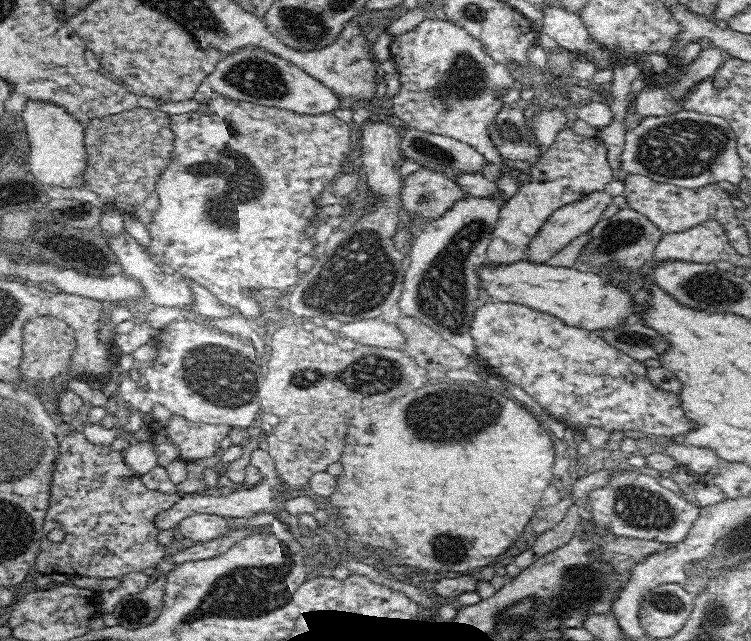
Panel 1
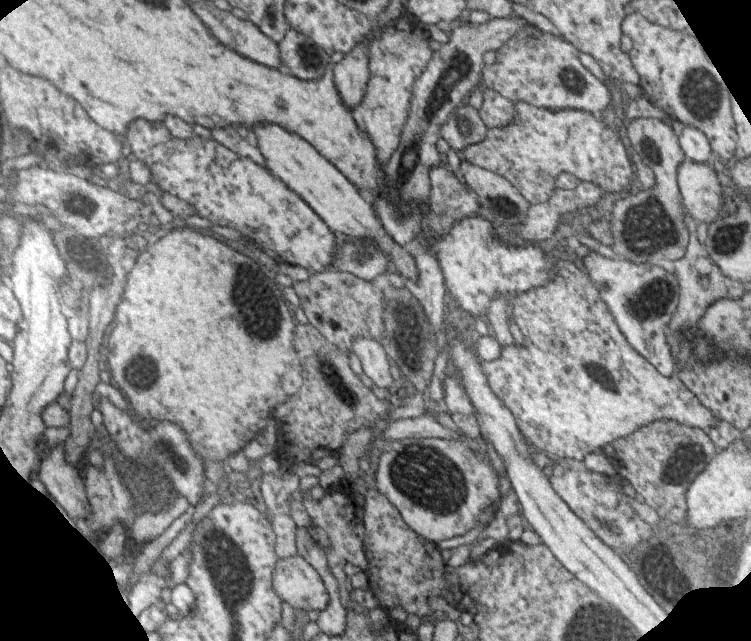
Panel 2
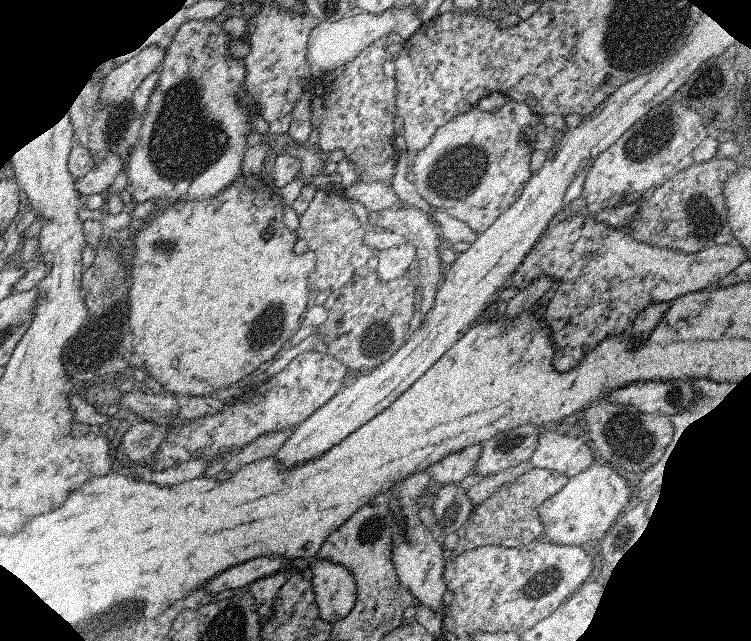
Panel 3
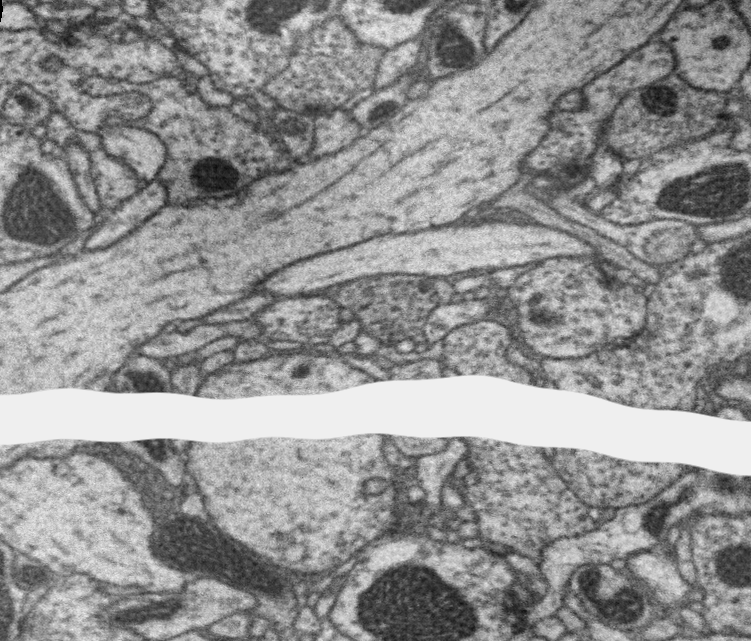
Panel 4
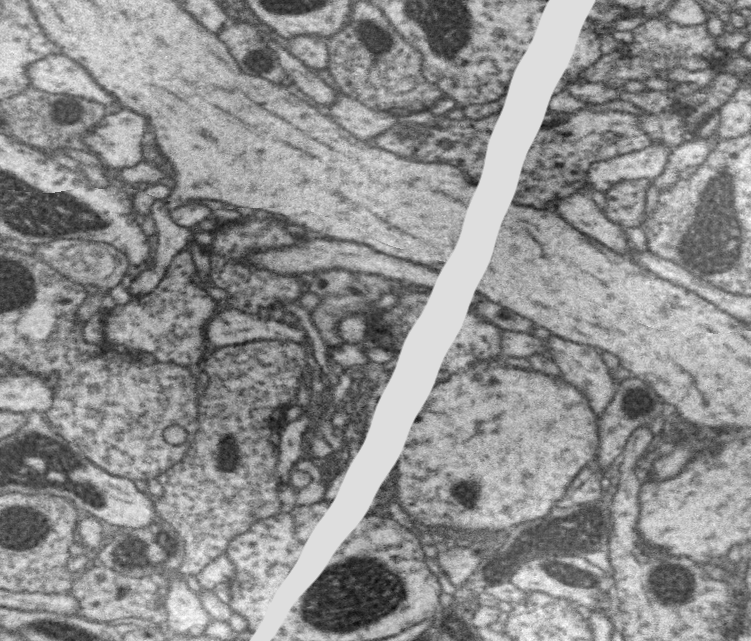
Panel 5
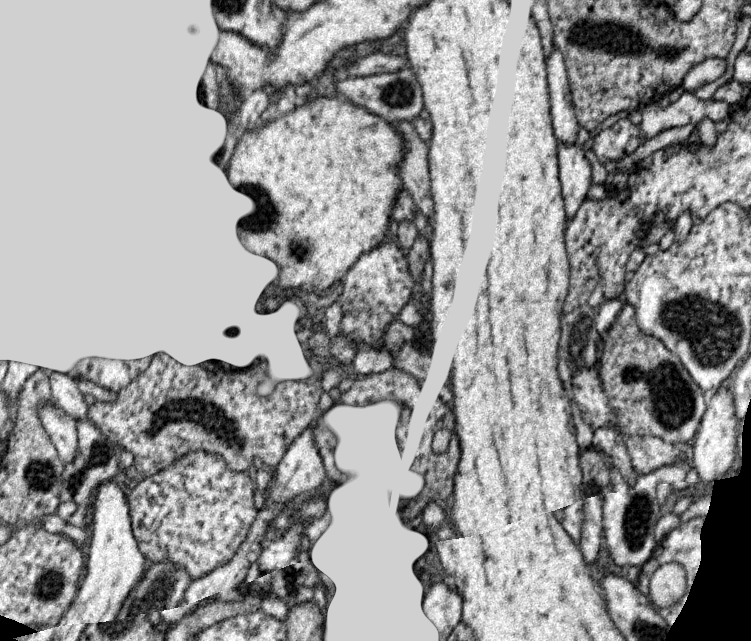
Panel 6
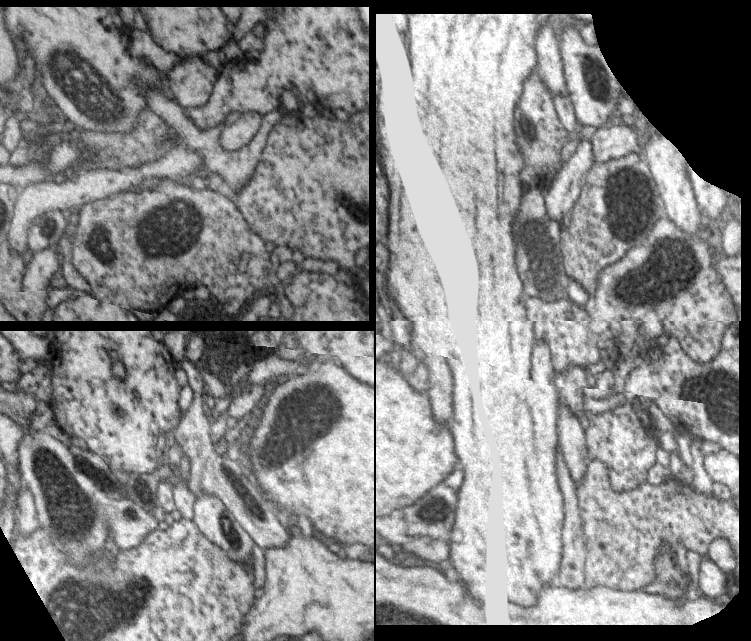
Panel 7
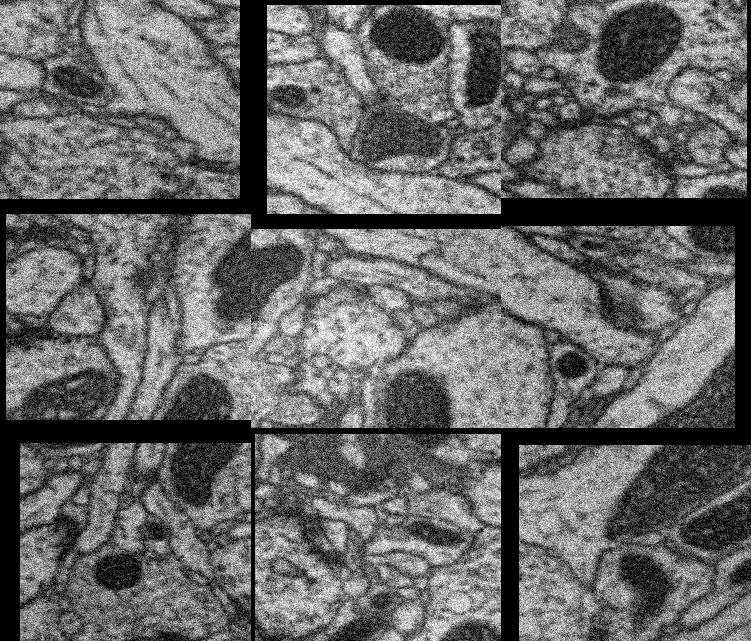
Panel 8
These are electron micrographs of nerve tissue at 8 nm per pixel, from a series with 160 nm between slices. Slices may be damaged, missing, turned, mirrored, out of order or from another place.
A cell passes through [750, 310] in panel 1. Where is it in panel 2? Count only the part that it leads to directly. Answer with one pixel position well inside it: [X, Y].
[244, 37]

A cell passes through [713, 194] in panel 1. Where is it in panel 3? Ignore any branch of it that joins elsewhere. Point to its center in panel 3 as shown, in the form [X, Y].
[296, 625]

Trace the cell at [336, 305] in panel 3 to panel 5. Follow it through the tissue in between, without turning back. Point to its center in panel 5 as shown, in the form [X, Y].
[343, 293]

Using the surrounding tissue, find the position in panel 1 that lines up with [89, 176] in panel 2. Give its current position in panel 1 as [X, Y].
[647, 475]

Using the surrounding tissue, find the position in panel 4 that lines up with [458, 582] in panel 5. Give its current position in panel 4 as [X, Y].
[321, 604]

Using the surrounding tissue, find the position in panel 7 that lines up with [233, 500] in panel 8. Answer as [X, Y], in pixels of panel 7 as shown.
[115, 270]

